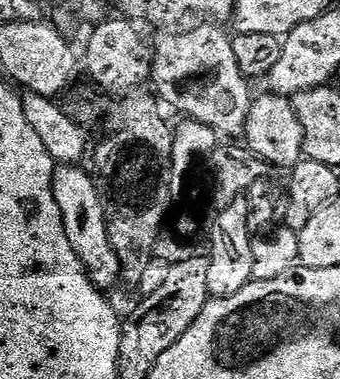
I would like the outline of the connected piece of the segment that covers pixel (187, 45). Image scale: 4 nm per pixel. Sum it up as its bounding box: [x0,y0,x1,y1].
[152,23,253,139]

